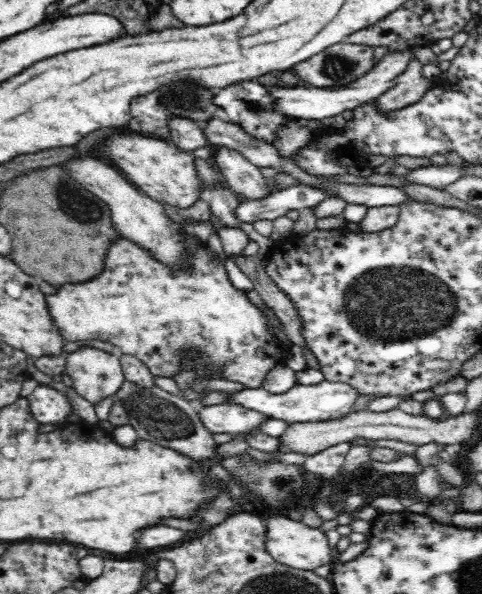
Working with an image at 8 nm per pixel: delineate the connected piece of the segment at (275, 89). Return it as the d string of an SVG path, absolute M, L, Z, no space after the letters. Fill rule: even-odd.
M410 49L405 51L389 51L383 60L374 65L367 74L343 87L326 89L313 86L308 88L304 86L295 88L283 88L277 85L271 86L269 87L271 96L277 98L276 111L287 116L294 116L295 118L319 121L341 114L345 110L353 110L359 108L361 105L371 103L389 89L393 85L394 80L407 68L409 60L413 57Z

